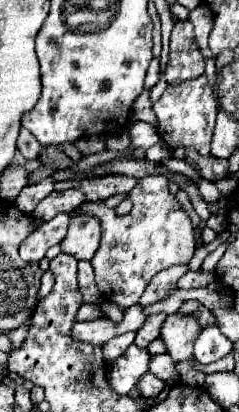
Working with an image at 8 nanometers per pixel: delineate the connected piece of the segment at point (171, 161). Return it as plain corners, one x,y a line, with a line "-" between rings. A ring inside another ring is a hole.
167,158
167,160
163,160
163,166
167,166
171,172
179,172
179,174
185,174
185,176
189,176
189,178
193,178
193,180
197,180
199,176
197,176
197,172
185,162
185,160
177,160
177,158

